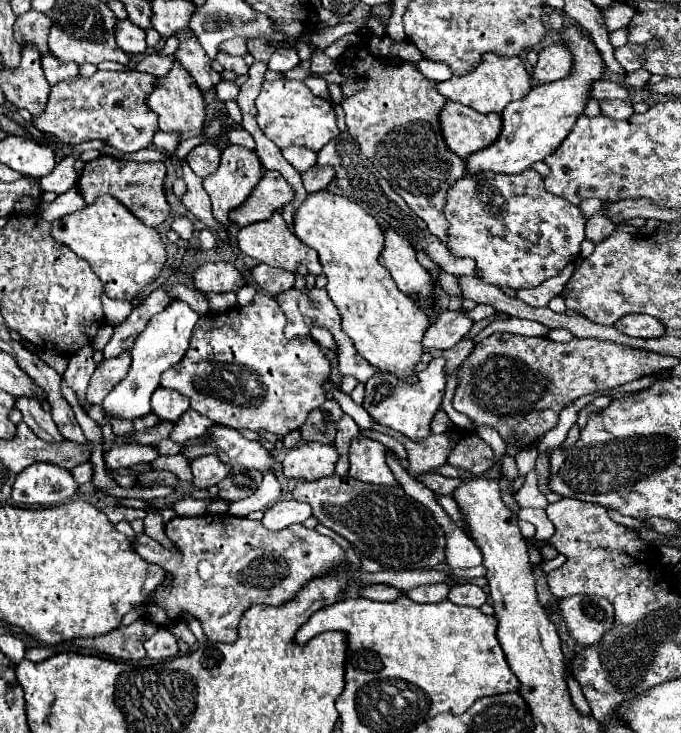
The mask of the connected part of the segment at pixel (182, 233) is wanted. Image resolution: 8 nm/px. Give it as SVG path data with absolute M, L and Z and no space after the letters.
M176 218L170 226L182 240L190 240L192 234L194 234L194 228L192 228L192 222L188 218Z

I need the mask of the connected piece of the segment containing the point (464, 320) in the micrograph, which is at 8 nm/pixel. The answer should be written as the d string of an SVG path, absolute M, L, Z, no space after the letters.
M444 310L438 316L438 322L432 324L426 334L424 334L424 348L436 348L436 350L446 350L458 344L472 328L474 320L466 316L466 310Z

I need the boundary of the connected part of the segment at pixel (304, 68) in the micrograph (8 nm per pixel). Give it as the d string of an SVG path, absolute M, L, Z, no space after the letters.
M311 60L301 61L295 68L284 73L284 78L289 80L301 80L311 75Z

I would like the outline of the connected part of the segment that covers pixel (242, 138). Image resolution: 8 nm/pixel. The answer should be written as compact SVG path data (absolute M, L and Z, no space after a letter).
M240 128L240 130L230 130L230 140L232 140L232 144L240 144L240 146L246 146L246 148L250 148L250 150L254 150L256 148L256 142L254 142L254 138L252 138L252 134L248 132L248 130L244 130L244 128Z

